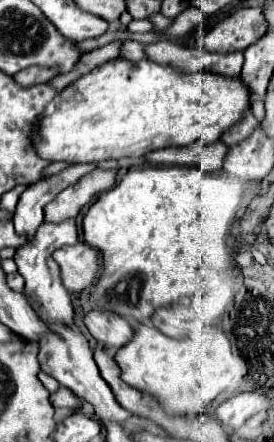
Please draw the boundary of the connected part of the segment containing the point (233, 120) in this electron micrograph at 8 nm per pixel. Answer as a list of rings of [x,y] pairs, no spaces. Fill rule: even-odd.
[[[125,57],[111,59],[93,69],[79,81],[65,87],[43,111],[37,123],[35,149],[43,159],[95,163],[105,159],[141,157],[149,151],[163,147],[191,145],[203,141],[205,145],[217,143],[225,131],[243,121],[251,109],[251,89],[241,77],[223,77],[211,71],[179,71],[171,65],[159,65],[151,59],[129,61]]]

